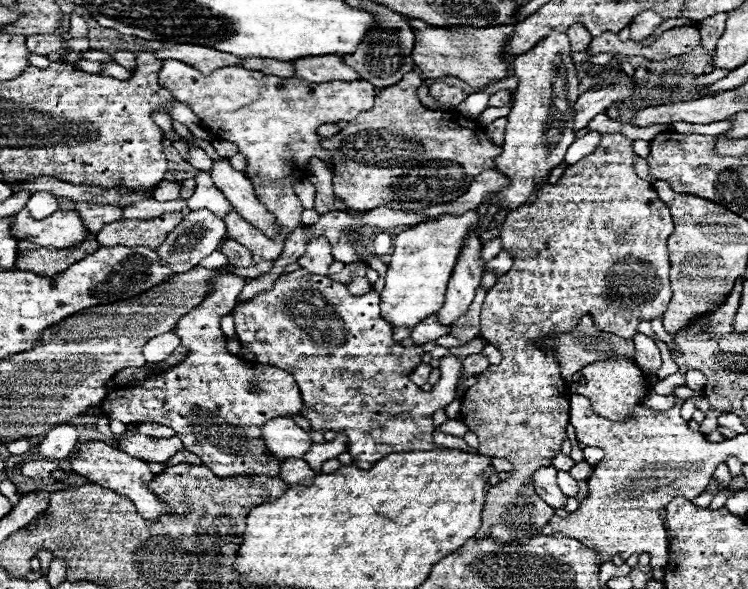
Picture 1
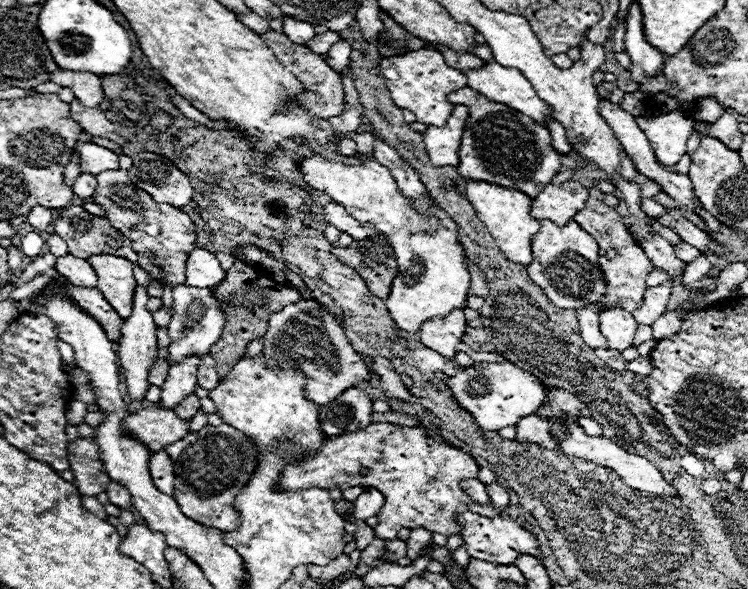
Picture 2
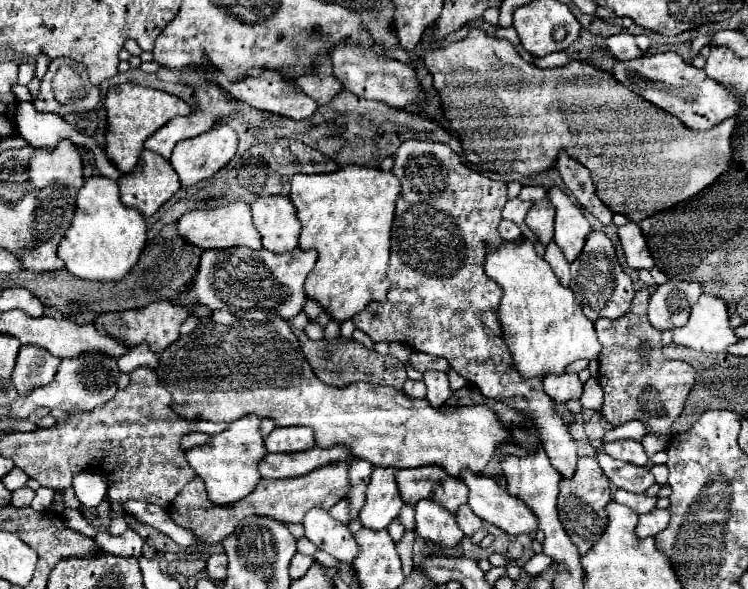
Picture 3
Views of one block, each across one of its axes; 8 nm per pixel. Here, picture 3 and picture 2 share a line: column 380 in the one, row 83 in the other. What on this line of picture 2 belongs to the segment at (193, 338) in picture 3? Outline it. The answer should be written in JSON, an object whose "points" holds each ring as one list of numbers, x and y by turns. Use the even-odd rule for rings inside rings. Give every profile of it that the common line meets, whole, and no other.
{"points":[[428,48,414,50,404,56,382,58,380,70,382,70,384,78,390,80,390,82,386,82,386,88,390,90,394,104,398,108,406,108,406,110,414,112,418,122,422,122,426,126,440,128,442,124,446,124,446,120,450,118,450,112,456,106,456,104,450,104,446,100,446,96,450,92,466,86,466,76,460,70,450,68,438,50,428,50]]}

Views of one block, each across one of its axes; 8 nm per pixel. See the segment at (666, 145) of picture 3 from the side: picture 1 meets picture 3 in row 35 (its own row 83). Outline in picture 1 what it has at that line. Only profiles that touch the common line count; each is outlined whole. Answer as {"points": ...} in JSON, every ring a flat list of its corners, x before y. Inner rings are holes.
{"points":[[406,18,406,20,412,24,412,30,416,34,412,60,416,62,416,66,422,70,422,74,426,78,456,76,456,78,468,82,474,88,482,88,482,86,486,86,492,80,504,80,506,78,508,64,506,64,502,54,504,54,504,44,506,44,508,36,514,32,512,24,506,24,506,26,484,26,484,28,474,28,474,26,470,26,470,28,442,28,442,26,430,26,430,24,420,22,420,20,410,20,410,18]]}

